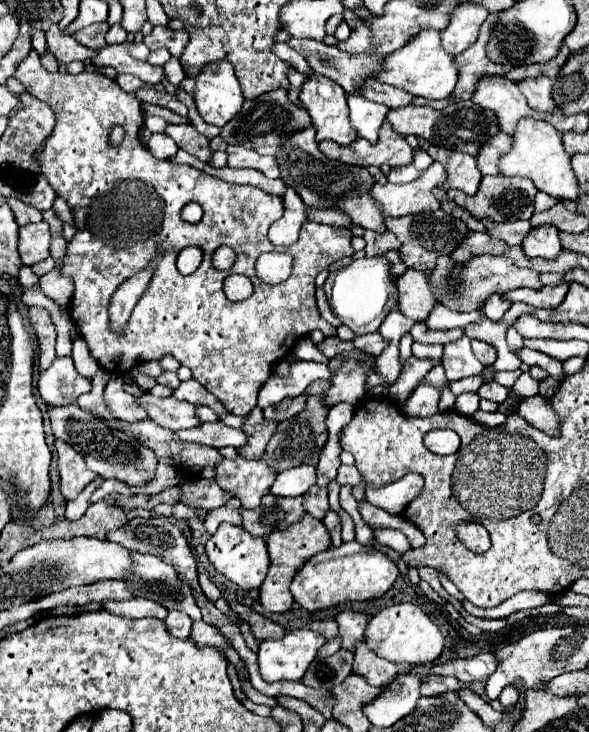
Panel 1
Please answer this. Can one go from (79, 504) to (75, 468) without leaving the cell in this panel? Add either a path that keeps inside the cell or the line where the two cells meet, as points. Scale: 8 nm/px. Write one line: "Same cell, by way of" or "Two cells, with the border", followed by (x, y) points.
Two cells, with the border (67, 501), (76, 498), (80, 492), (83, 492), (85, 487), (97, 478), (97, 475)

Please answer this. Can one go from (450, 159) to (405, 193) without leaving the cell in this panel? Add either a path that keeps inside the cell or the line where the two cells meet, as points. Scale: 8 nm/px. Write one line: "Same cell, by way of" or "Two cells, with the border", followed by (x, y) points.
Two cells, with the border (433, 161), (440, 162), (440, 164), (444, 166), (445, 173), (447, 174), (445, 182), (440, 187)

